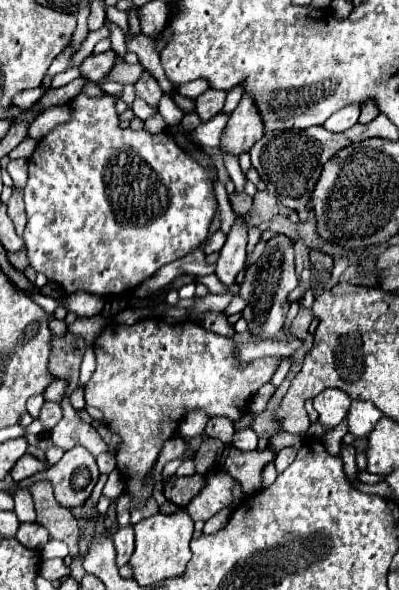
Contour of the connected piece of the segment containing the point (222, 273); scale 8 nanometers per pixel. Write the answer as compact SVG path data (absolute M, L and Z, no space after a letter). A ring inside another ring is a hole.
M236 216L234 226L230 228L228 240L220 250L220 258L216 264L216 276L224 284L234 284L236 274L244 268L246 258L246 244L248 244L248 226L242 216Z

